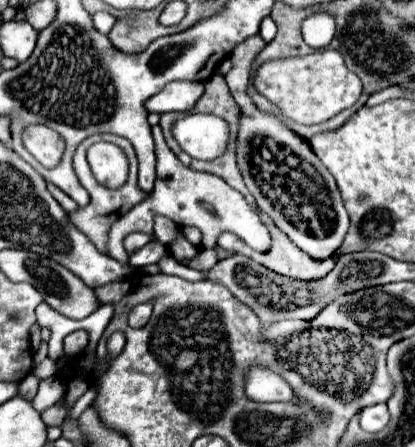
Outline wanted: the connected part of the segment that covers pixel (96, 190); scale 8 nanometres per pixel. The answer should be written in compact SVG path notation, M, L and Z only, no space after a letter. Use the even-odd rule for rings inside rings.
M93 134L93 136L85 138L85 140L79 144L79 148L77 148L77 152L75 152L75 158L73 158L73 168L75 168L75 174L77 174L79 182L83 184L83 188L87 188L87 192L91 194L91 202L89 202L85 208L77 208L75 212L71 212L71 214L69 214L69 220L97 246L99 252L107 254L107 234L109 234L111 224L113 224L119 216L123 216L125 212L129 212L133 206L137 206L139 202L143 202L143 200L147 198L147 194L137 186L137 156L135 156L135 150L133 150L131 142L129 142L129 140L123 140L121 136L115 136L115 134ZM95 142L125 144L125 154L127 154L127 158L129 158L129 178L127 178L127 182L125 182L121 188L117 188L117 190L105 188L105 186L101 186L101 184L93 178L85 154L87 154L87 148L89 148L91 144L95 144Z

